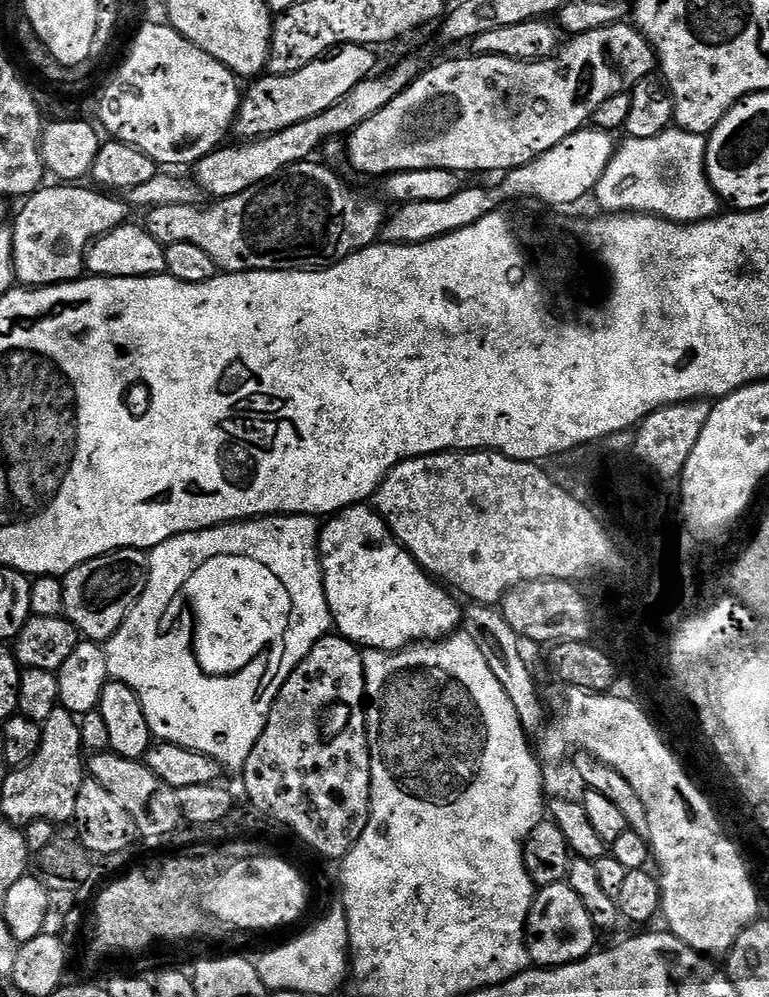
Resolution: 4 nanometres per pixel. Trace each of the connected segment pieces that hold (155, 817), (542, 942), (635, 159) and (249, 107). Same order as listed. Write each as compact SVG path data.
M109 750L89 755L86 760L86 772L120 803L126 814L130 814L136 832L141 837L162 838L162 834L170 834L175 828L181 827L182 817L176 789L162 782L162 778L158 778L158 774L154 774L154 770L150 770L147 763L122 758Z
M551 884L537 891L536 897L532 899L532 909L524 931L528 959L537 969L577 964L579 960L593 955L597 947L596 936L598 937L598 930L594 922L590 922L590 913L586 906L582 906L582 898L574 894L569 884Z
M673 126L658 134L658 138L628 138L625 141L625 144L621 143L617 147L594 193L594 200L608 211L605 213L647 214L658 216L661 220L673 220L676 224L699 224L702 220L713 219L721 211L722 201L712 188L712 183L708 180L708 171L704 168L708 149L705 137L684 132L681 128Z
M342 44L319 60L302 66L302 70L294 70L294 74L264 74L253 79L240 102L234 125L235 135L240 135L237 137L244 142L260 140L263 136L278 134L278 130L286 130L286 126L306 122L314 118L314 114L322 114L322 110L330 110L342 94L350 94L358 82L377 71L376 56L372 52L375 51L371 47L362 44Z

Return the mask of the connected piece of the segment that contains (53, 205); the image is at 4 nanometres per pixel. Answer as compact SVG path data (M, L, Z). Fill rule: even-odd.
M56 182L53 188L48 188L49 186L41 186L37 192L33 192L31 196L27 197L23 201L24 204L20 208L20 213L16 216L16 224L11 225L12 229L12 265L16 271L16 280L19 281L21 285L30 288L46 288L50 284L67 284L70 280L81 279L82 273L85 271L84 267L84 255L87 254L89 246L91 246L96 239L100 236L105 236L110 230L114 230L119 224L125 223L129 219L128 213L130 213L130 208L128 204L124 202L123 199L117 198L115 195L109 194L104 190L97 190L95 187L87 186L88 188L78 188L82 186L77 186L72 182Z

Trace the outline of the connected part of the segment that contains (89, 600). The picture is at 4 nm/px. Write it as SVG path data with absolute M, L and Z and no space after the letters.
M119 548L113 552L102 554L98 558L90 558L82 562L74 570L70 570L64 581L64 616L76 629L80 631L85 640L107 642L112 635L128 619L130 610L142 598L146 590L146 582L150 578L149 553L142 548Z

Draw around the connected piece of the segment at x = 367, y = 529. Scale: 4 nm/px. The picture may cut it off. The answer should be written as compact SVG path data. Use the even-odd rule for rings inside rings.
M367 503L344 509L321 527L320 565L324 571L324 593L335 631L357 646L377 652L399 652L421 642L439 642L461 627L461 601L424 571L424 567L388 529L388 524L376 513L375 507Z

